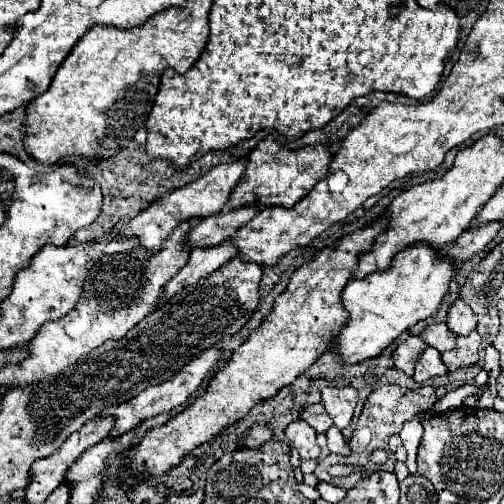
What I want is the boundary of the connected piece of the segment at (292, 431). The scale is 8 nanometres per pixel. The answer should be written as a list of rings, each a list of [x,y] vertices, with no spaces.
[[[295,420],[285,428],[285,436],[291,442],[293,448],[299,450],[303,460],[317,460],[323,456],[323,450],[319,448],[315,440],[315,430],[305,420]]]

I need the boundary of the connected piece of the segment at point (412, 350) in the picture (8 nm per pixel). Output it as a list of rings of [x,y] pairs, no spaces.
[[[409,336],[395,352],[393,352],[393,362],[395,368],[405,372],[407,376],[413,376],[413,368],[419,360],[419,356],[423,354],[423,350],[427,348],[427,344],[419,338],[419,336]]]

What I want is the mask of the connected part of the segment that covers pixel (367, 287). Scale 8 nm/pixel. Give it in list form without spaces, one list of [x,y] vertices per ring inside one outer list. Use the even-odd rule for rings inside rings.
[[[415,244],[401,250],[391,268],[369,274],[363,280],[349,280],[341,292],[343,308],[349,312],[347,324],[333,340],[333,348],[343,364],[359,364],[379,356],[395,338],[409,326],[433,316],[455,274],[451,260],[439,258],[437,250],[425,244]]]

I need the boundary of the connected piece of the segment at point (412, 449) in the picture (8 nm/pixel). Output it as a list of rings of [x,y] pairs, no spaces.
[[[421,412],[421,414],[413,416],[407,424],[403,424],[403,430],[401,430],[401,434],[399,434],[401,440],[403,440],[403,446],[405,446],[407,454],[409,454],[409,458],[407,458],[407,468],[409,468],[411,474],[417,472],[415,456],[417,456],[417,446],[419,446],[419,442],[421,442],[421,434],[423,434],[421,422],[427,420],[427,418],[431,418],[431,416],[435,416],[435,412]]]

